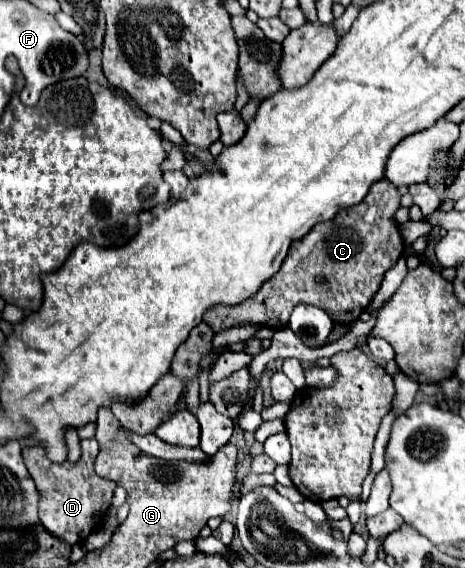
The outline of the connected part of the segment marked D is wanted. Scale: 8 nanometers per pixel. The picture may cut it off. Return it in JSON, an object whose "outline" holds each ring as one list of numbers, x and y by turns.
{"outline":[[96,439,82,441,82,459,78,463,64,461,56,465,46,459,40,447,22,449,28,473,40,491,40,521,44,529,50,531,50,535,56,535,56,539,62,539,72,545,84,543,86,537,102,525,102,519,106,517,106,511,112,505,112,493,116,489,116,483,96,475,94,471,96,455,98,455]]}

